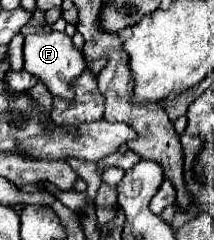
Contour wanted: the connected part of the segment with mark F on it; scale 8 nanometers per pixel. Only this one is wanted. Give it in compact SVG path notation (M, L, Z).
M50 31L50 33L32 33L24 37L24 71L30 75L40 77L40 81L46 85L48 93L52 97L66 99L68 103L74 101L72 83L82 75L86 69L86 61L82 53L72 45L72 39L62 31Z

